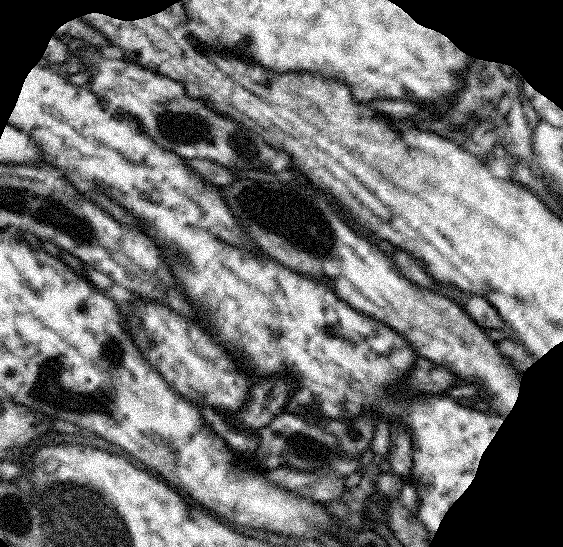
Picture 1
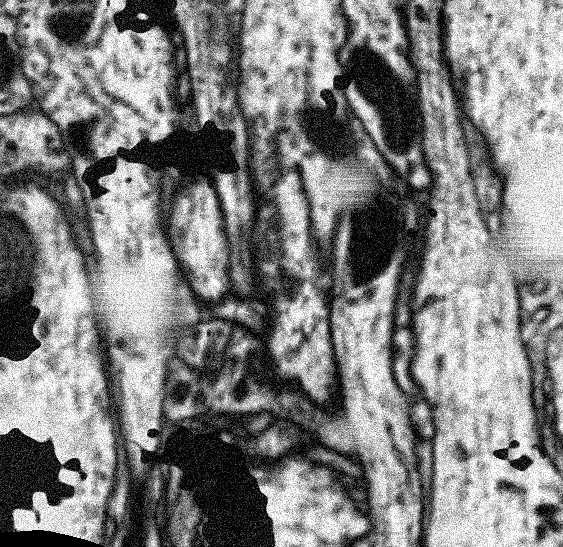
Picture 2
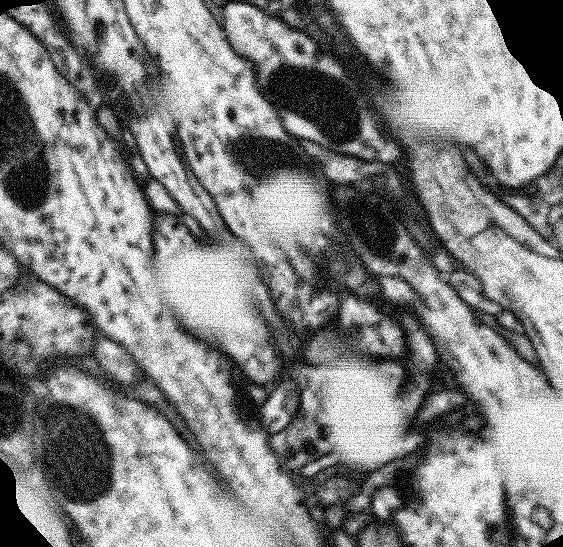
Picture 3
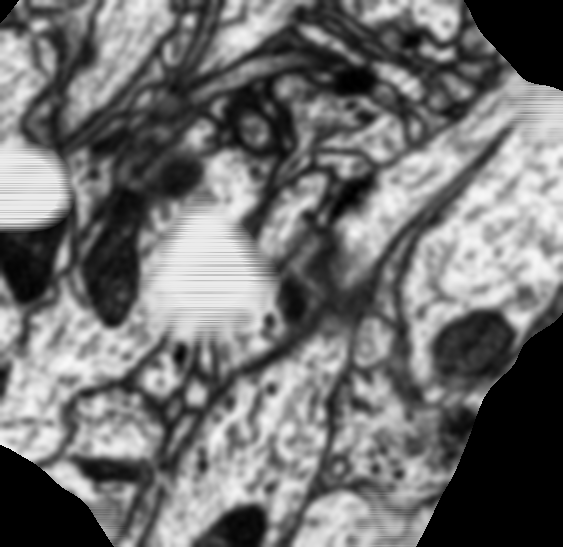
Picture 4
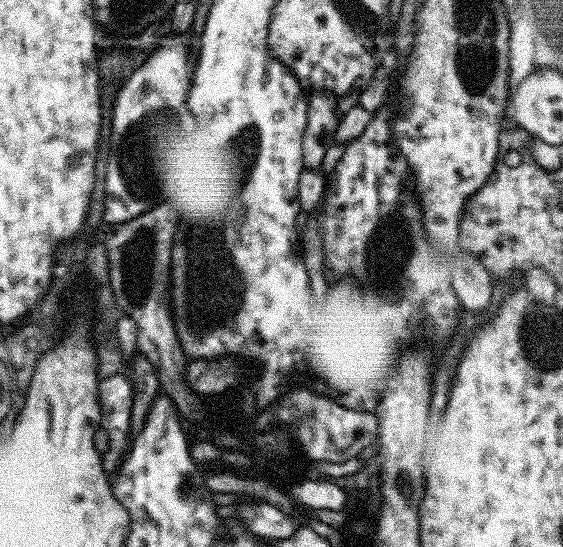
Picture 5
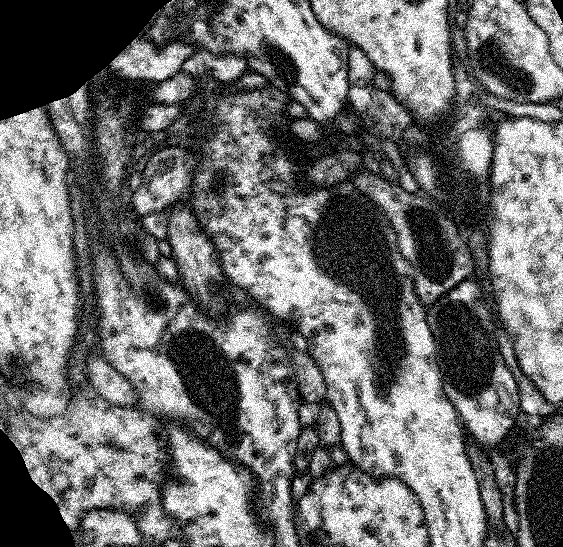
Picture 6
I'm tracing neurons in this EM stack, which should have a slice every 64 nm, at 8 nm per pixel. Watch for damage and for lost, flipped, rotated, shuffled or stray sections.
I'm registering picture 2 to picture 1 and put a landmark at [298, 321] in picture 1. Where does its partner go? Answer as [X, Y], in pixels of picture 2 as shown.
[295, 291]

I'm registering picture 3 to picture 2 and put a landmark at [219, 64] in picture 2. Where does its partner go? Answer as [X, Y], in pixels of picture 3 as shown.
[164, 139]

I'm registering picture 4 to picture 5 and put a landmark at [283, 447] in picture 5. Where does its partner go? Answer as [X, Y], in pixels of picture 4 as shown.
[340, 93]

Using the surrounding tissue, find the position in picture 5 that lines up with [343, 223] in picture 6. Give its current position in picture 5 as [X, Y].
[205, 322]

